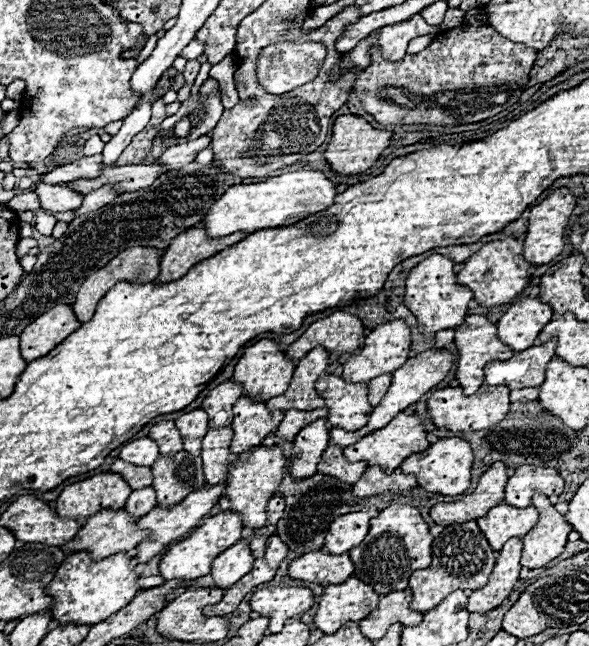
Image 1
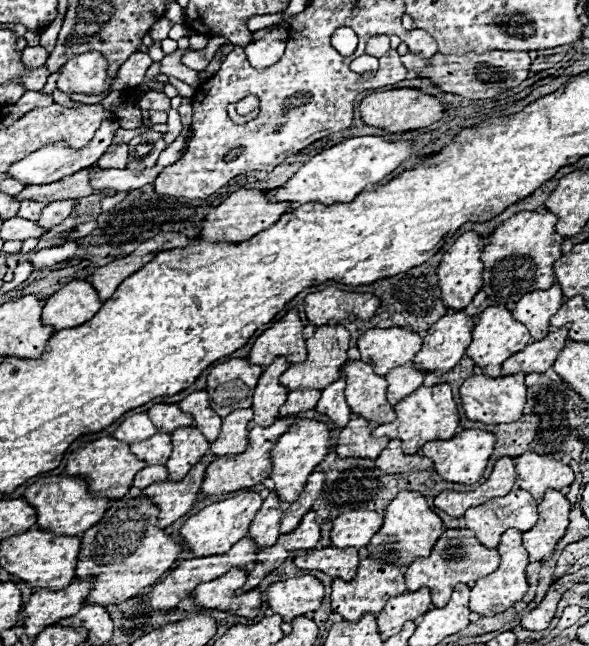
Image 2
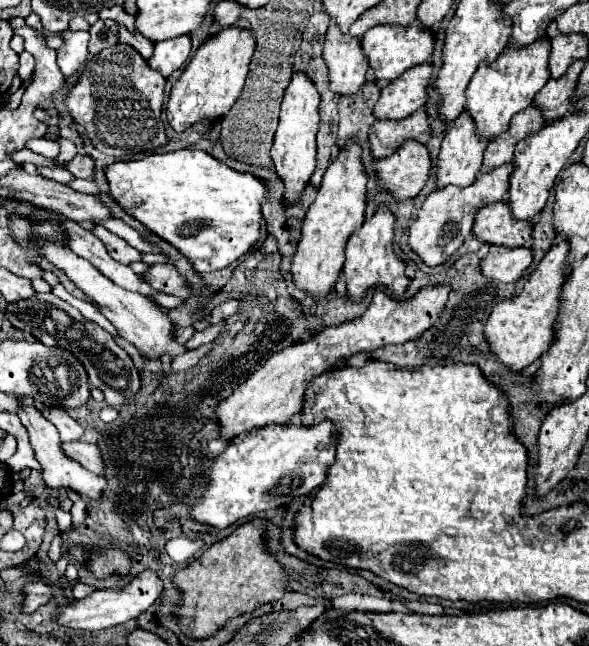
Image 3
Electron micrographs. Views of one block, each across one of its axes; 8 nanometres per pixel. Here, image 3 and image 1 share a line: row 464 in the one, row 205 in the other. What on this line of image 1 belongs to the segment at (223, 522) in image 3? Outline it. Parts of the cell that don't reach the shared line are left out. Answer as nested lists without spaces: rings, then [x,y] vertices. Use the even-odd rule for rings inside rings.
[[[296,170],[254,184],[234,184],[216,204],[212,204],[210,212],[206,212],[198,226],[206,230],[208,238],[230,236],[234,232],[254,234],[260,228],[282,228],[330,208],[334,194],[336,184],[318,170]]]

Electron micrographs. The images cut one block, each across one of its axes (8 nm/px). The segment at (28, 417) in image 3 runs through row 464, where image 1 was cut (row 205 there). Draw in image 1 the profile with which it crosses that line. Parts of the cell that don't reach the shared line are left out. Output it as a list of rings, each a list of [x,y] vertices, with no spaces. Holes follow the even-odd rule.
[[[38,182],[36,194],[40,196],[40,208],[46,212],[70,212],[82,206],[84,194],[62,186],[62,184],[46,184]]]

